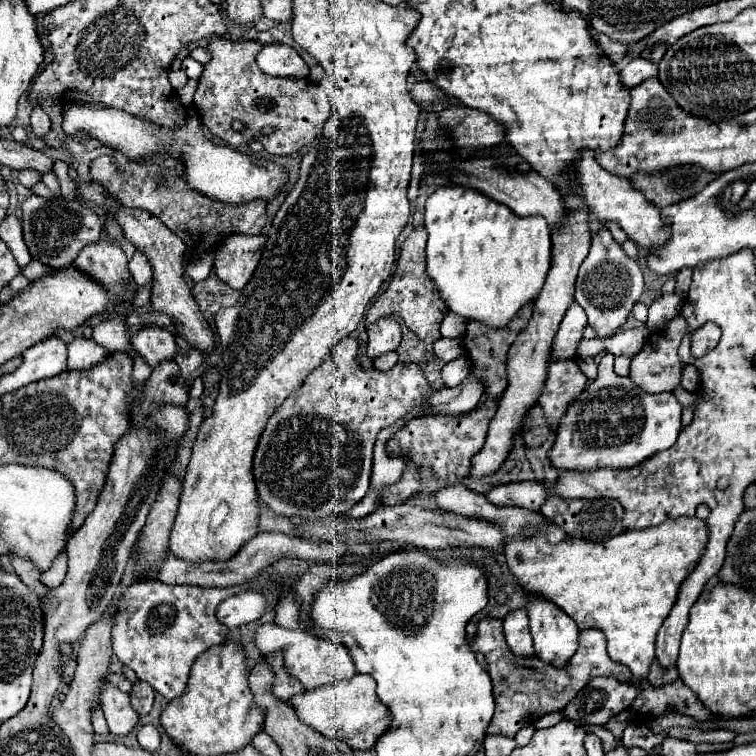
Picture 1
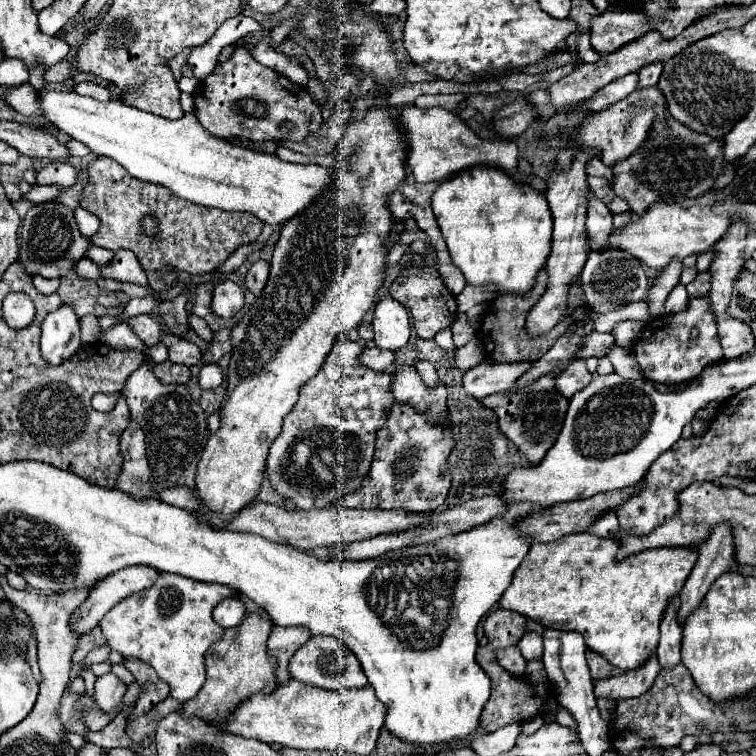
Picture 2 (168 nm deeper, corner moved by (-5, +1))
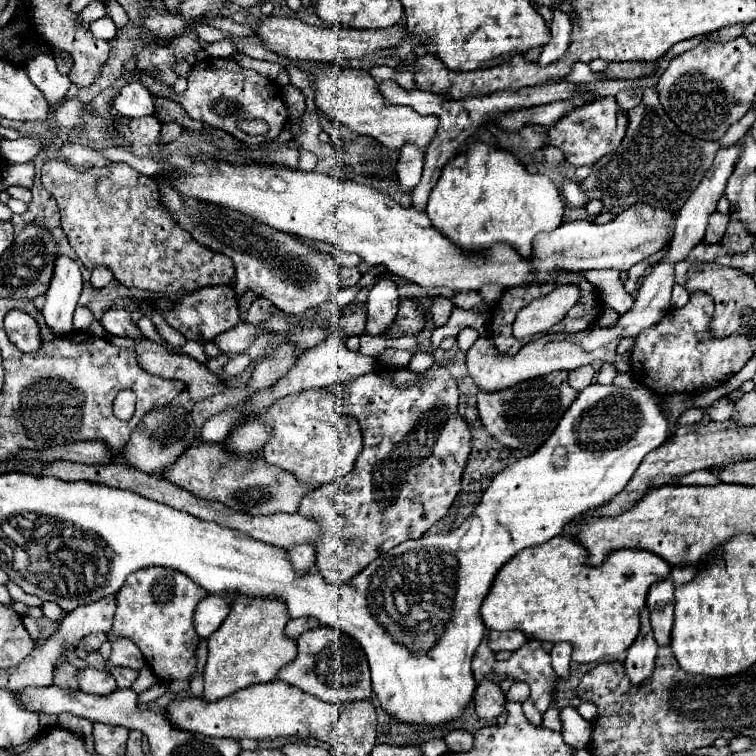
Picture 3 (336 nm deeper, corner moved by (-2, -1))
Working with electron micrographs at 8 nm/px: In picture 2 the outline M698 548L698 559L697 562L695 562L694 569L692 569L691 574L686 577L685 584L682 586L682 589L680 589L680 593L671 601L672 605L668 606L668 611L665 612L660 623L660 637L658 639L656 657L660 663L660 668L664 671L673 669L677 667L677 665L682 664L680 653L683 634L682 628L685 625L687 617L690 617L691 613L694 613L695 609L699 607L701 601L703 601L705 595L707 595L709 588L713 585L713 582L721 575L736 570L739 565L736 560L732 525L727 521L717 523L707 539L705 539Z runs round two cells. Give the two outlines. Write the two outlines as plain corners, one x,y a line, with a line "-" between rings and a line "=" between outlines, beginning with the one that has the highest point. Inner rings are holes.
722,521
717,523
713,527
711,533
708,535
707,539
698,546
698,559
695,562
694,569
691,570
691,574
686,577
685,584
680,589
678,593
680,605
679,610
676,610
677,621
680,627
684,627
687,617
690,617
691,613
695,612
695,609
699,607
701,601
707,595
709,588
713,585
716,579
721,575
736,570
738,563
736,560
736,549
735,541
732,531
732,525
727,521
=
675,596
671,603
660,623
660,637
656,652
660,668
664,671
682,664
680,652
683,631
676,617
676,610
679,610
680,605
679,596

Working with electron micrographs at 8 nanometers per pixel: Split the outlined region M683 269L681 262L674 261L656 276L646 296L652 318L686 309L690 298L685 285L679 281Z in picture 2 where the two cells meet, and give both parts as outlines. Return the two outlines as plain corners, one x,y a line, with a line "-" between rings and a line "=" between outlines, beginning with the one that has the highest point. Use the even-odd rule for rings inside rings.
674,261
674,263
662,269
662,272
659,272
656,276
654,284
652,284
651,290
649,290
648,296
646,296
652,318
664,314
665,299
667,299
667,295
674,289
675,285
680,283
679,276
683,269
681,262
=
677,283
669,292
664,304
664,314
679,312
686,309
689,304
689,296
683,283

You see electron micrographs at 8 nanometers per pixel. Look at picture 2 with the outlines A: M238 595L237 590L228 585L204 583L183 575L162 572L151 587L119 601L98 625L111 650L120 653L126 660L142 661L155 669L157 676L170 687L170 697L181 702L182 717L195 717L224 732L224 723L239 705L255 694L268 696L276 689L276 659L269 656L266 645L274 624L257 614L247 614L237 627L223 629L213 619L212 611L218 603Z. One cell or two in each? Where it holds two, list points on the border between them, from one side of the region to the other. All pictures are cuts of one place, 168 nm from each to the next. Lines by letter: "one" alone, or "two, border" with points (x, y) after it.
A: two, border (225, 629), (222, 637), (203, 655), (205, 671), (203, 684), (191, 698), (181, 703)

